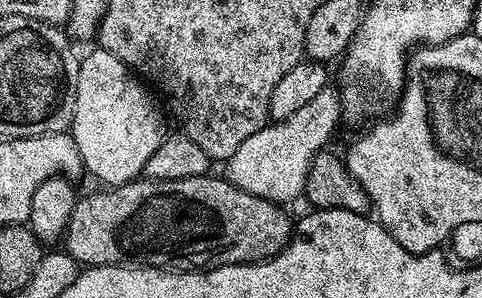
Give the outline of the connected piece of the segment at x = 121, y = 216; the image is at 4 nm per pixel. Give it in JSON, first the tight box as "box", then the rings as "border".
{"box":[64,173,292,269],"border":[[[207,173],[200,177],[157,181],[138,177],[113,189],[100,189],[104,191],[87,199],[79,198],[64,236],[65,251],[86,267],[145,265],[163,269],[209,269],[237,263],[261,263],[288,246],[292,238],[292,219],[290,223],[285,206],[256,197],[225,177],[213,179],[212,176]]]}

